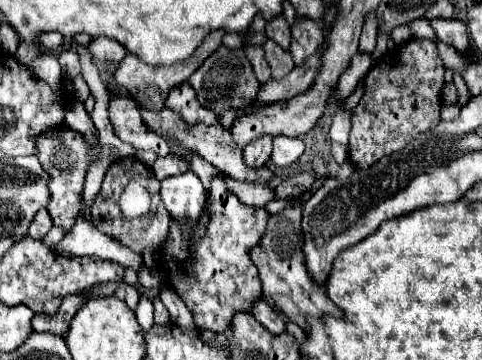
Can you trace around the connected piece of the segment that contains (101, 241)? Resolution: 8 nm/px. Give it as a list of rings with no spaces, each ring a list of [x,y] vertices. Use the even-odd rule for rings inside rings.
[[[84,202],[80,208],[80,213],[76,220],[76,225],[70,230],[70,233],[54,245],[56,255],[96,255],[100,259],[112,259],[118,261],[124,267],[140,269],[142,257],[136,257],[136,253],[130,253],[130,249],[124,249],[118,241],[112,241],[112,237],[100,233],[94,225],[90,225],[84,219]]]

